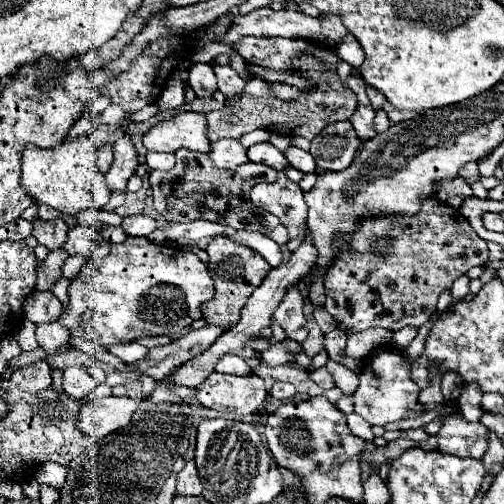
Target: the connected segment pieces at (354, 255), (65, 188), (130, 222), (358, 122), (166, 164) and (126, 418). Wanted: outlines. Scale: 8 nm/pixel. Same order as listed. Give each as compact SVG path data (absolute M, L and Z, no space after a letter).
M425 199L421 211L413 215L413 219L373 219L373 223L361 223L361 227L357 227L353 251L349 251L349 255L341 255L341 259L337 259L337 263L329 267L323 277L327 295L325 309L335 319L337 329L347 335L369 327L385 327L389 331L399 331L407 325L421 327L435 313L439 295L451 289L455 279L459 279L471 267L483 267L485 263L487 243L473 231L459 209L451 209L437 199Z
M85 135L75 141L65 139L55 149L27 147L23 151L21 187L35 203L57 209L63 215L77 215L93 207L101 209L111 197L105 187L105 177L97 169L97 149Z
M129 215L123 219L123 225L127 235L149 235L151 231L157 229L157 221L149 215Z
M357 105L353 117L349 119L357 131L357 135L361 137L361 141L365 139L371 139L371 135L377 135L373 131L373 117L375 117L375 111L369 107L369 105Z
M147 153L147 165L149 169L171 169L175 165L173 153Z
M105 397L85 401L81 407L79 423L81 431L93 441L103 439L105 435L125 427L131 421L131 415L137 411L139 403L129 397Z

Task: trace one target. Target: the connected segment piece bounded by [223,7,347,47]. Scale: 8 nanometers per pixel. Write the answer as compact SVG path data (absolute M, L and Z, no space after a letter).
M261 7L257 11L251 11L247 15L237 15L233 21L231 21L231 29L227 31L227 35L223 37L223 45L233 45L233 41L237 41L239 37L243 35L265 35L265 37L291 37L291 39L313 39L313 41L319 41L327 47L333 47L337 45L343 35L347 35L341 19L337 19L335 15L327 15L323 19L315 19L315 17L307 17L303 13L297 13L297 11L289 11L289 9L283 9L283 11L273 11L269 7Z

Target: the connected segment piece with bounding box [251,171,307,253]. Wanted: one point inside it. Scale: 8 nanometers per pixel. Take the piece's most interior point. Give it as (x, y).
(284, 199)

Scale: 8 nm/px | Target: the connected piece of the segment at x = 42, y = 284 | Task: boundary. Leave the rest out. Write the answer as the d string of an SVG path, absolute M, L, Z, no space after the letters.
M55 249L47 255L43 265L37 267L37 289L39 291L51 291L51 287L57 283L57 277L61 277L61 267L67 257L69 257L67 251Z

